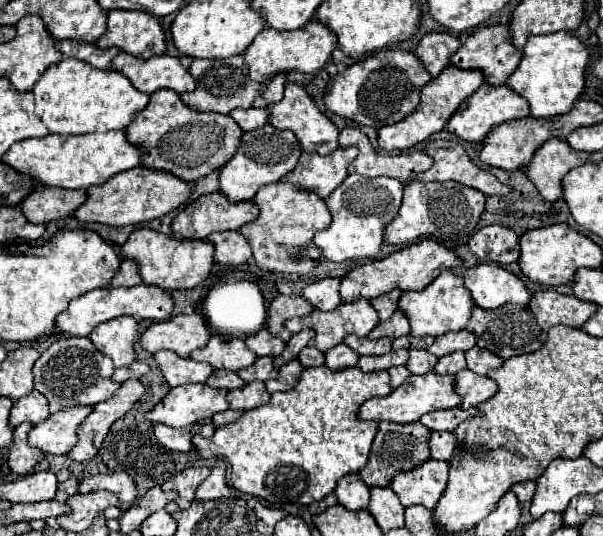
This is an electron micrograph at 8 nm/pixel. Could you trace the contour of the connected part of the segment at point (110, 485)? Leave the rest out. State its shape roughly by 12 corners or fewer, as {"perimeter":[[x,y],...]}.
{"perimeter":[[121,471],[85,477],[79,491],[107,489],[121,503],[137,499],[135,481]]}

